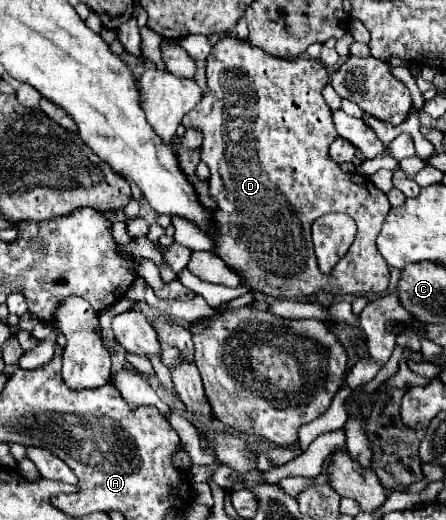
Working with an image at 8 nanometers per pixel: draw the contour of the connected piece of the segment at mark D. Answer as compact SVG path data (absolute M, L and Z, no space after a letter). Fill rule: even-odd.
M225 34L219 38L219 42L211 48L211 54L207 58L207 86L209 92L203 94L201 102L183 118L183 126L189 128L199 128L203 132L203 154L201 160L209 164L211 168L211 196L217 200L217 208L215 208L215 220L217 220L217 228L219 228L219 240L217 240L217 252L219 256L225 260L225 264L229 264L231 268L239 270L245 280L247 286L253 290L259 290L267 296L279 296L279 298L301 298L301 296L309 296L309 294L317 294L317 292L331 292L331 294L381 294L387 290L389 286L389 266L385 262L385 258L381 258L379 248L377 248L377 236L381 232L383 220L389 214L391 206L387 196L375 188L375 184L367 178L367 180L353 180L353 174L347 174L339 168L337 162L333 162L329 158L329 146L331 142L337 138L337 130L335 124L331 120L331 108L327 106L325 98L323 98L323 88L329 84L329 74L327 68L319 62L319 60L309 60L309 58L295 58L295 60L283 60L283 58L273 58L267 52L263 52L261 48L249 44L247 40L239 40L231 34ZM331 212L343 212L347 216L351 216L357 224L357 236L355 242L351 244L349 252L345 254L345 260L341 260L335 268L331 276L325 276L319 272L317 268L317 260L315 260L315 252L311 246L311 224L321 216L321 214L331 214Z

